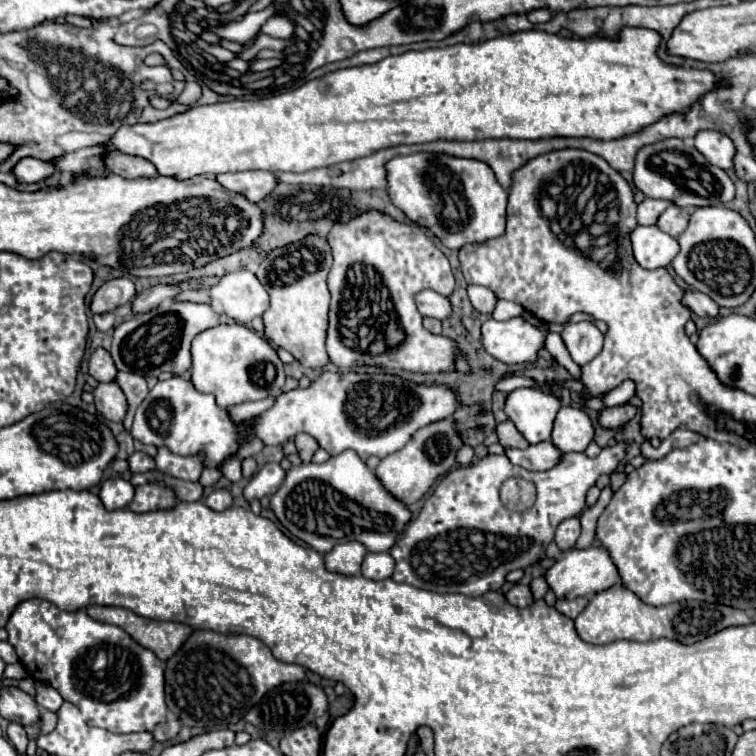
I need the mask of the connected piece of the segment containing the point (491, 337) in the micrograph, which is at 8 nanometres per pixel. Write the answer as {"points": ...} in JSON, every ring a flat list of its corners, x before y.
{"points":[[522,317,496,321,488,319,482,325,484,349,498,361,508,365,534,363,538,351,544,349,546,335]]}

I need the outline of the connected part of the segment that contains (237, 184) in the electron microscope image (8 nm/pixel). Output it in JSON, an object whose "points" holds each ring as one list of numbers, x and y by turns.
{"points":[[240,171,240,173,224,173,216,177,220,185,228,191,242,193,248,201,258,203,266,195,276,189,276,173,270,171]]}

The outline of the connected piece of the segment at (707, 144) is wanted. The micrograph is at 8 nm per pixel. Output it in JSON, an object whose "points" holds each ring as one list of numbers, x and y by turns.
{"points":[[698,131,694,147,716,167,732,169,734,165,734,143,720,131]]}

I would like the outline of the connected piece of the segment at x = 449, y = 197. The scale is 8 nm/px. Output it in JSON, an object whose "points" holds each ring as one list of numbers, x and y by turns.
{"points":[[416,153,394,157,386,169,392,203,402,209,410,221,430,229,448,249,460,249,466,243,482,243,504,235,508,193,498,185,486,163,450,155]]}

